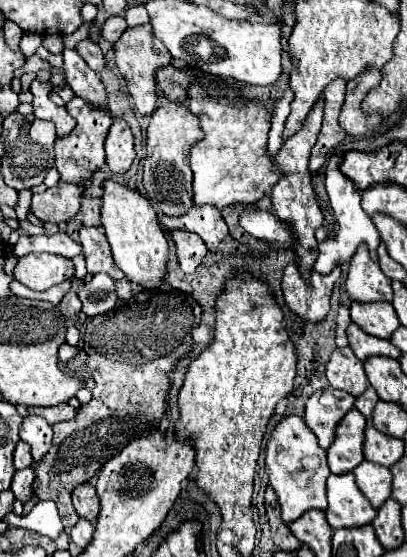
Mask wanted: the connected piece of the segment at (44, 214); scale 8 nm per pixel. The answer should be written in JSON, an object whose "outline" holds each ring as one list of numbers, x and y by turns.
{"outline":[[57,183,45,193,37,193,31,199,31,211,43,223,67,223,79,213,81,187,71,187,67,183]]}

